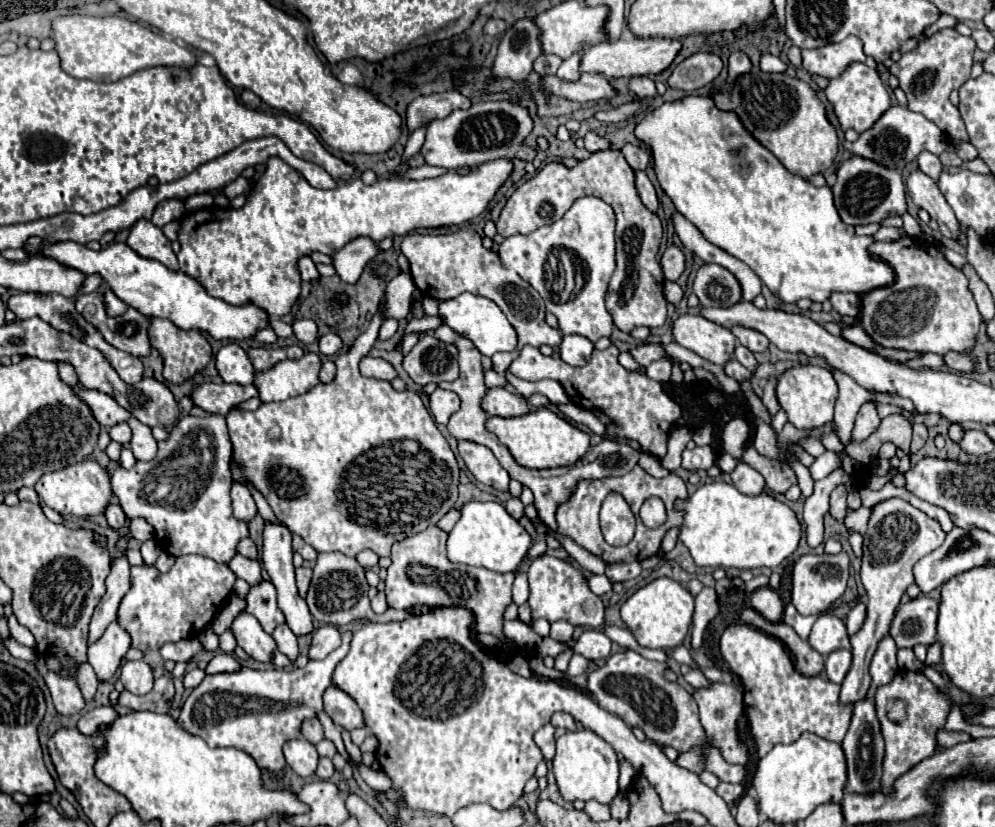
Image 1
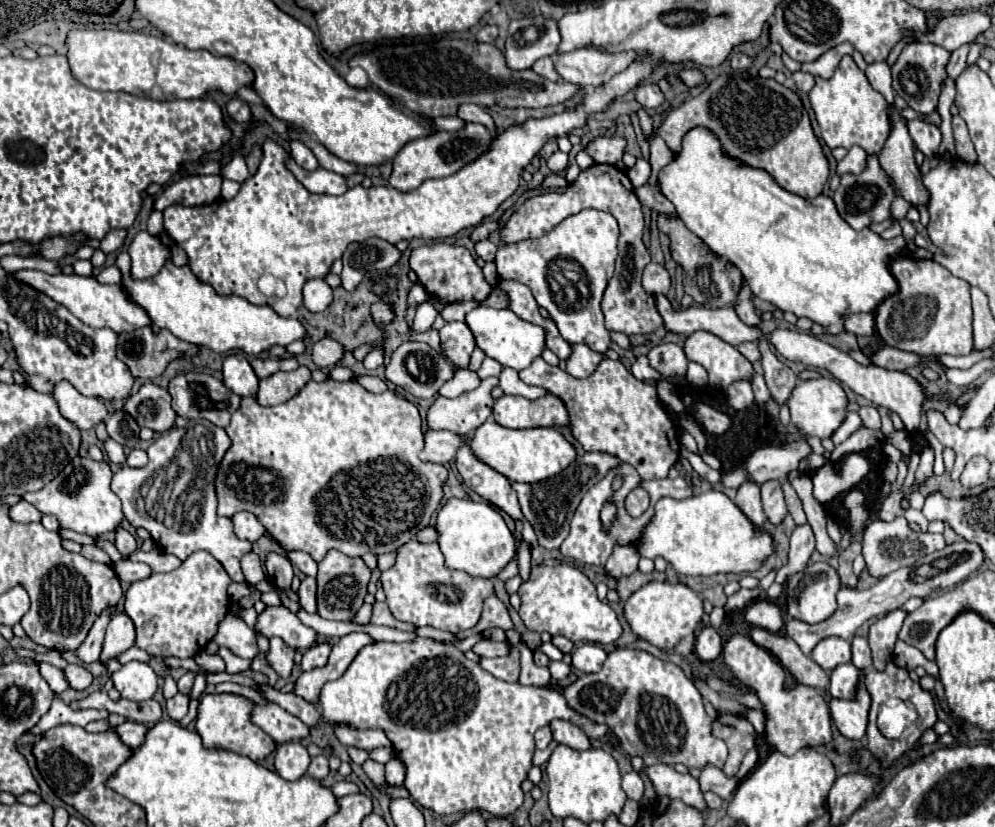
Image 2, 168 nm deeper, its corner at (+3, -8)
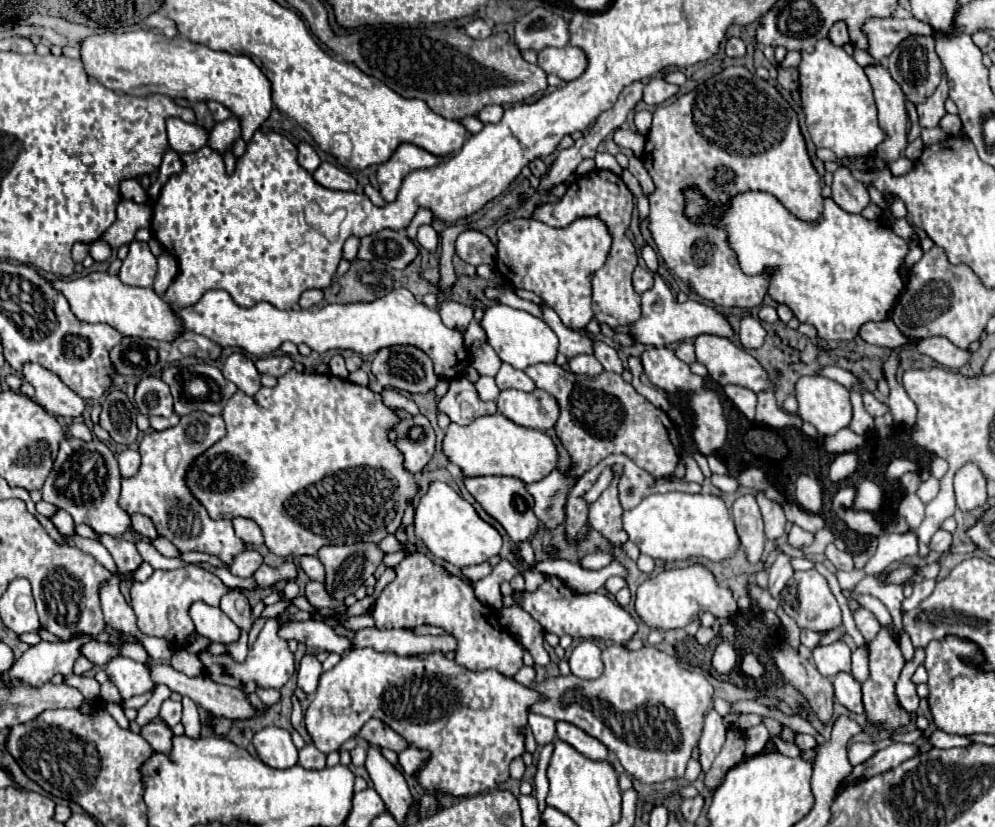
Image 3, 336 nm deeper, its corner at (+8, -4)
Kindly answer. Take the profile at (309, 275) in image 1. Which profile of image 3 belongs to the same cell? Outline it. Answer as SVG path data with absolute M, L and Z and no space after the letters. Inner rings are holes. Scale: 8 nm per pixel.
M306 290L302 296L300 296L300 308L310 308L314 304L318 304L322 300L322 292L320 290Z

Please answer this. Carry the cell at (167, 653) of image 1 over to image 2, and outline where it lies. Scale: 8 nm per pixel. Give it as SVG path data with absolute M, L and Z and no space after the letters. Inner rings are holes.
M131 646L125 654L119 656L119 662L121 662L121 664L127 664L127 662L131 662L131 660L149 662L149 660L151 660L151 654L147 654L145 650L141 650L141 648L137 648L137 646Z

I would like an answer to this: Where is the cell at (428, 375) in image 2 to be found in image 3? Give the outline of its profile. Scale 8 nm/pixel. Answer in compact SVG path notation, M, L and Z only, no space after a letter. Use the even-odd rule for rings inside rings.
M390 346L378 350L372 360L372 374L384 388L414 394L434 390L438 382L432 360L414 346Z

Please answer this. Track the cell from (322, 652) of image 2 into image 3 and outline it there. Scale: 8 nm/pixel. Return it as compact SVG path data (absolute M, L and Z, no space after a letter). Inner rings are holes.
M306 654L298 666L298 688L304 690L308 696L316 692L318 678L322 674L322 664L316 660L316 656Z

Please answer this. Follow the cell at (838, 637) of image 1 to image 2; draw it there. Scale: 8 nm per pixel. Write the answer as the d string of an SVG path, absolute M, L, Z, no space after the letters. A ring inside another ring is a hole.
M829 636L825 640L821 640L813 652L811 658L827 672L831 672L835 666L845 664L851 660L851 642L849 640L841 640L837 636Z

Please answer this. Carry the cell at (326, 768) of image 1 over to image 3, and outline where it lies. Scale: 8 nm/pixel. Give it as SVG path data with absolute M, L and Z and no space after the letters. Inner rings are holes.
M306 744L298 754L298 764L306 770L320 770L326 766L326 756L314 744Z

